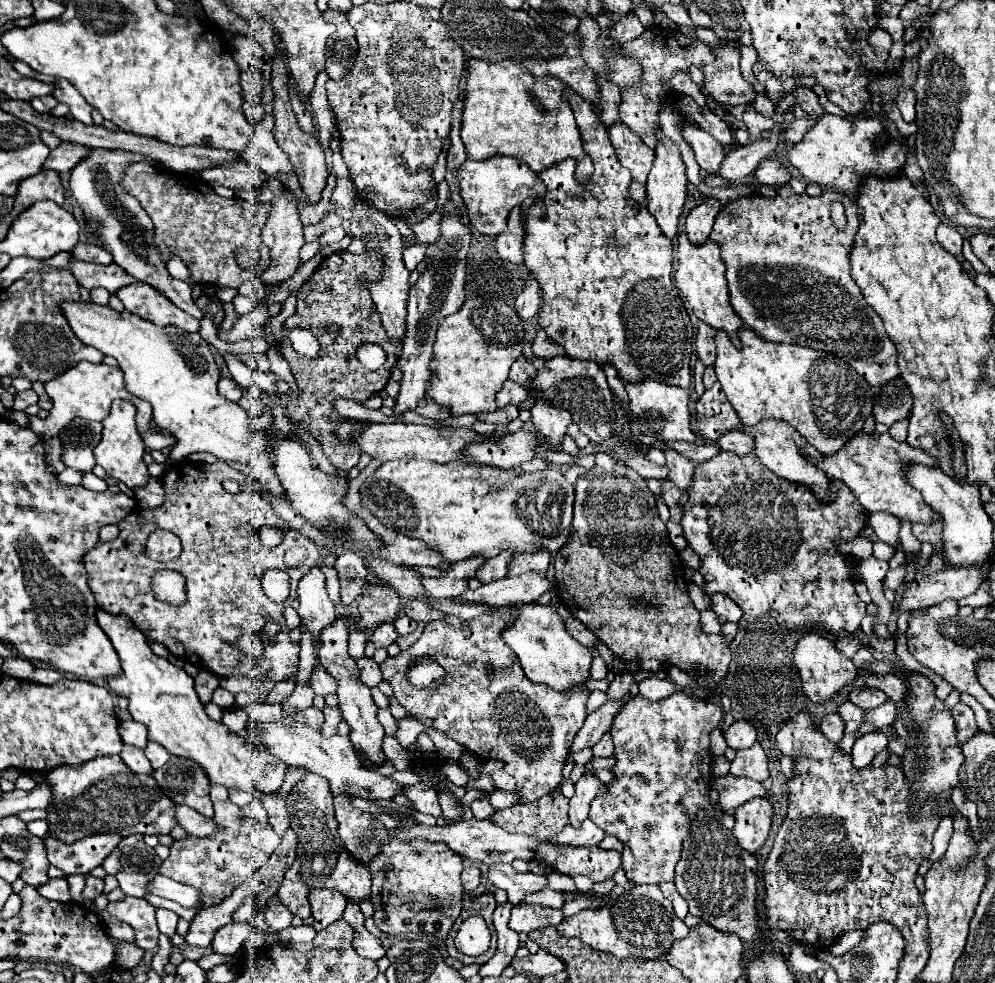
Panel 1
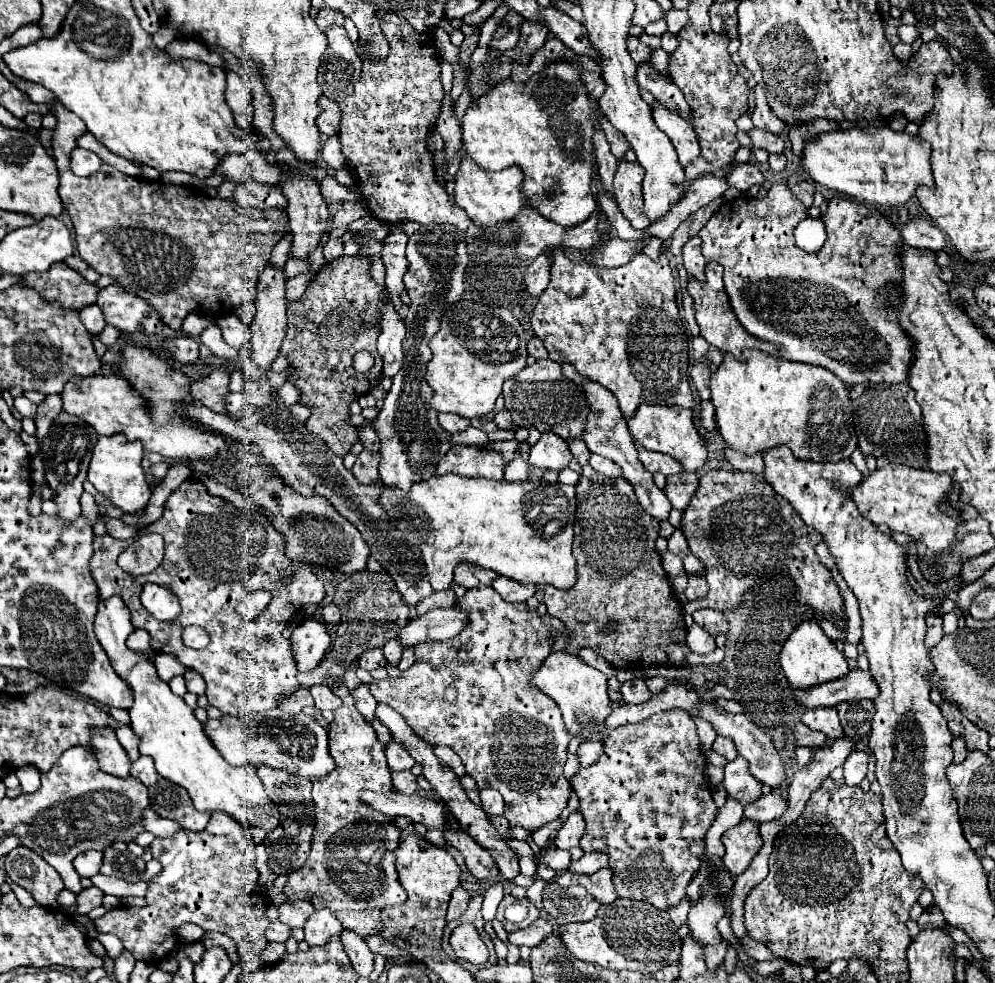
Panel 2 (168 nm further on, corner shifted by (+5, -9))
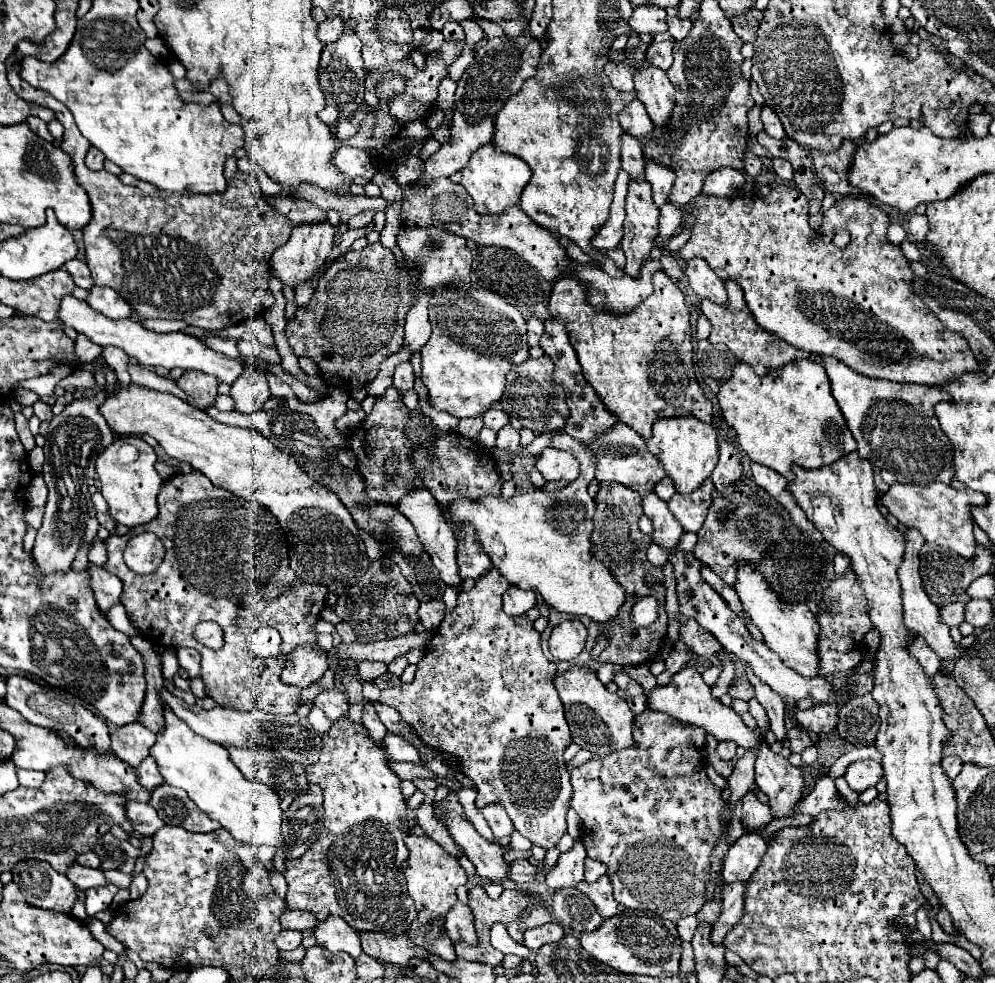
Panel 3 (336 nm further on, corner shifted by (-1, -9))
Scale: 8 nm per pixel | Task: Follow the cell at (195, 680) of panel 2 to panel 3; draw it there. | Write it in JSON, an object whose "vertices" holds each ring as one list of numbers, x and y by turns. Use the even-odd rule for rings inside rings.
{"vertices":[[178,649,176,655,178,655,180,667,186,669,190,679,200,677,200,653,196,649]]}

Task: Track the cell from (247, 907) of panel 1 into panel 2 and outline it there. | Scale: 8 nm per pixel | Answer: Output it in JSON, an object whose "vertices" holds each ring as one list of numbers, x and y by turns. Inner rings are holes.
{"vertices":[[208,931,200,941,204,944,205,948,221,947,225,949,232,963,234,965,238,963,239,959,235,943,228,936,218,932]]}

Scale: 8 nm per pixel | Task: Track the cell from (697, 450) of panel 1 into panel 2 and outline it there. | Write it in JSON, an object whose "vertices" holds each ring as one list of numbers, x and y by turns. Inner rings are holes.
{"vertices":[[636,445,638,451,638,459,640,463,650,471,650,473,664,473,664,475,674,475,674,473,682,473,682,467,678,465,678,461,674,461,672,457,664,455,664,453,656,453,656,451,646,451,644,447]]}

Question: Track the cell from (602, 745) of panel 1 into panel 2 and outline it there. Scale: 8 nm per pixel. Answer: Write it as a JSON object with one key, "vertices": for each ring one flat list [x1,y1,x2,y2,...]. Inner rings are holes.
{"vertices":[[582,743,580,747,578,747,578,759,580,759,580,765,582,767,588,767,588,765,592,765,592,763,596,763,598,761,598,757,600,757,600,753,602,753,602,743]]}

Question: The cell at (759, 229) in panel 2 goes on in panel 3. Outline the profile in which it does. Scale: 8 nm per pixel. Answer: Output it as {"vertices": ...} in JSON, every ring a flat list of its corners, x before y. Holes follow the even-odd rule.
{"vertices":[[780,183,778,187,772,189,772,193,768,197,760,197,760,195,742,195,742,197,698,197,698,201,694,201,694,207,690,211,690,215,696,215,694,227,692,227,692,237,690,241,676,253,676,257,688,261,690,257,704,257,708,261,708,265,712,267,712,271,722,279,734,279,742,291,744,291,744,299,746,305,750,307,756,323,776,335,778,339,794,345,796,349,808,351,808,353,816,353,816,355,826,355,826,357,834,357,838,361,842,361,844,365,848,365,850,369,854,369,860,375,872,377,872,379,888,379,888,381,898,381,898,383,926,383,926,385,940,385,940,381,950,381,954,377,960,377,964,371,978,371,978,361,972,355,966,339,960,333,952,333,950,329,946,329,938,317,934,317,934,313,930,313,930,309,926,309,926,305,922,303,922,299,914,293,912,289,912,277,914,271,910,267,910,261,904,257,902,247,894,245,886,239,886,231,890,227,890,215,886,211,882,211,880,207,876,207,874,203,870,203,866,197,844,197,840,201,834,203,832,209,826,211,826,219,820,227,820,231,824,233,820,243,810,243,810,233,812,227,808,225,808,199,790,183],[838,229,848,229,850,233,850,243,846,247,836,247,832,243,832,237]]}

